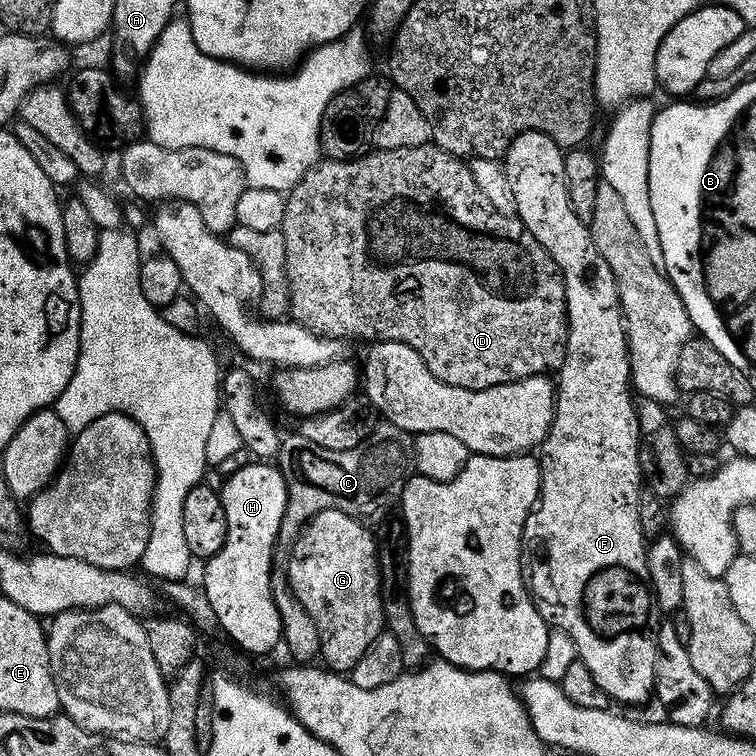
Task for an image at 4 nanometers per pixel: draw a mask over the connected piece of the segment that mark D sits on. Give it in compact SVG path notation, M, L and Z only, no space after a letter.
M431 142L423 144L422 146L403 147L399 150L386 150L385 152L372 150L369 156L360 154L351 159L321 159L319 162L313 164L312 167L305 172L304 177L287 193L284 202L284 222L282 231L284 233L284 245L286 246L286 266L284 269L288 275L290 316L295 323L301 324L303 328L310 330L316 336L324 336L327 340L338 340L341 342L347 342L347 340L368 340L367 342L372 342L377 338L380 340L403 342L403 344L410 346L420 354L422 362L426 362L426 366L430 370L430 374L434 374L434 378L438 378L450 386L462 386L463 388L489 388L490 386L498 386L499 384L509 384L510 382L521 380L522 378L552 374L559 369L560 363L564 360L564 344L568 341L568 326L567 323L565 323L566 313L564 311L566 294L564 293L564 279L558 270L558 266L554 262L554 258L550 258L550 254L546 254L544 247L532 237L530 230L526 230L526 226L519 218L515 215L507 216L506 214L502 214L486 198L486 194L482 194L482 190L478 190L478 186L474 186L472 169L463 159L454 157L450 155L449 152L444 152Z

